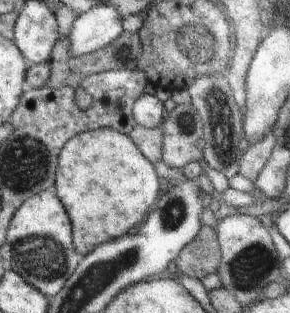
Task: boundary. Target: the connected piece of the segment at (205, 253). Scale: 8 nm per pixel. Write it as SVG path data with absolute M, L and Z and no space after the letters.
M202 225L197 238L182 250L176 265L180 276L202 279L207 274L217 272L221 259L221 250L215 229Z

